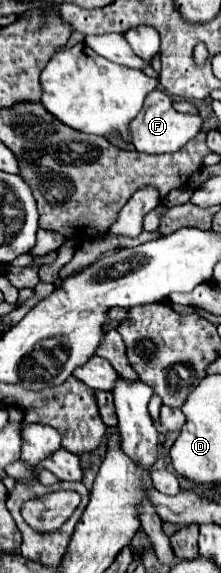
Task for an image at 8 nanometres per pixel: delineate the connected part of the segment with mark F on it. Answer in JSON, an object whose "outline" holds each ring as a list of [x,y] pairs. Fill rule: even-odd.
{"outline":[[[154,89],[148,93],[142,111],[132,119],[132,143],[138,151],[144,153],[174,153],[180,147],[184,147],[200,129],[202,129],[202,117],[200,115],[190,115],[190,113],[180,113],[172,107],[172,99],[168,93],[162,89]]]}

